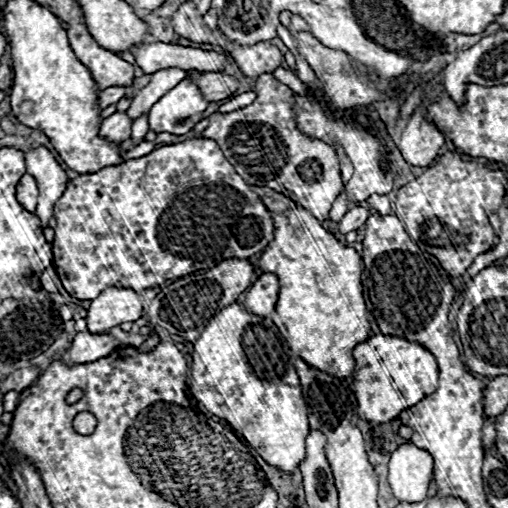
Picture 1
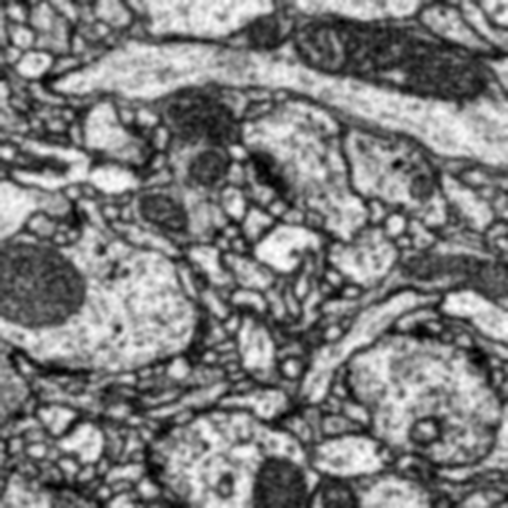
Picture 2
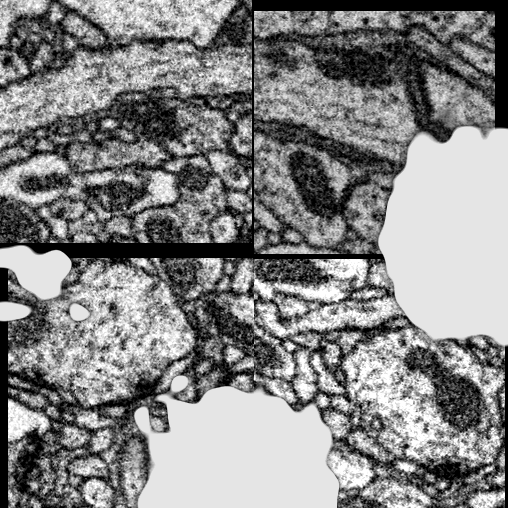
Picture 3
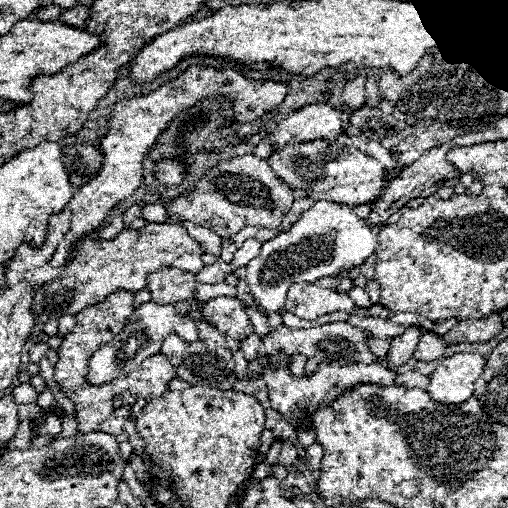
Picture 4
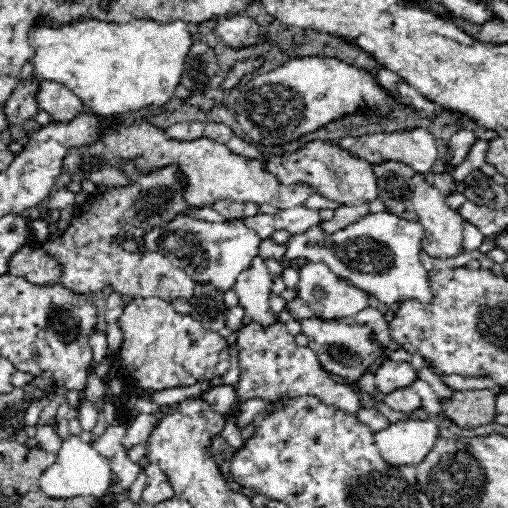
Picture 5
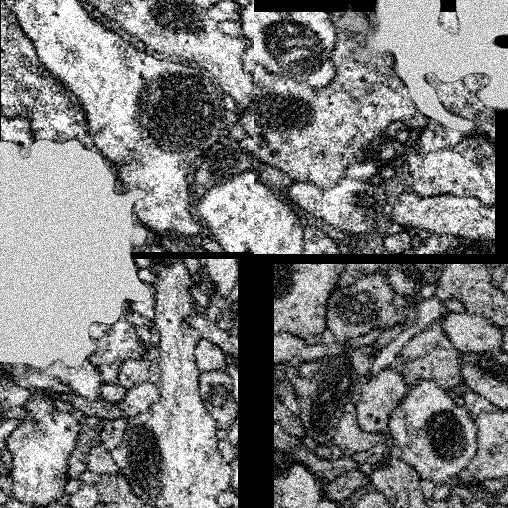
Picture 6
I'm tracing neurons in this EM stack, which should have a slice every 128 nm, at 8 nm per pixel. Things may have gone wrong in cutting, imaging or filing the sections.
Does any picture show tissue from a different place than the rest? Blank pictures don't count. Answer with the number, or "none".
1

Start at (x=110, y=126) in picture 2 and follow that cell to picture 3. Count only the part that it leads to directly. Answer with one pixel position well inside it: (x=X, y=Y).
(x=113, y=153)

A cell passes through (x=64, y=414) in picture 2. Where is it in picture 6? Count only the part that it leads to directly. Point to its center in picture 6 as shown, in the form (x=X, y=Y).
(x=209, y=356)

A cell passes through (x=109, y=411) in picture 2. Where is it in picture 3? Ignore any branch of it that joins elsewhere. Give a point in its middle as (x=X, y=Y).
(x=102, y=439)

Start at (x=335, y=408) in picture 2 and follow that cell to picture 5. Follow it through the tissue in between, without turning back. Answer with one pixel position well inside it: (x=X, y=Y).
(x=404, y=399)

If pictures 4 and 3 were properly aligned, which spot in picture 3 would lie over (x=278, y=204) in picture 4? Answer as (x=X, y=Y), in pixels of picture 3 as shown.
(x=334, y=231)

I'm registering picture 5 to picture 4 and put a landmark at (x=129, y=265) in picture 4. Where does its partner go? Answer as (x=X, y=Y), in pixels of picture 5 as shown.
(x=186, y=168)

